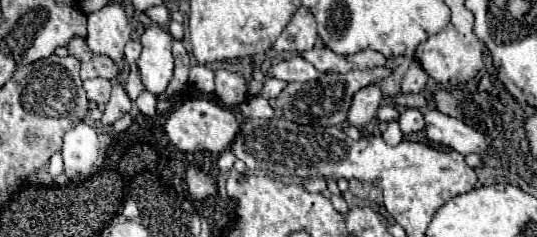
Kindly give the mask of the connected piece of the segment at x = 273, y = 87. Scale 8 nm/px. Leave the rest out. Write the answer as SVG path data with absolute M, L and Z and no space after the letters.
M268 78L263 85L262 92L259 96L265 99L276 98L287 82L282 80L277 80L276 78Z

